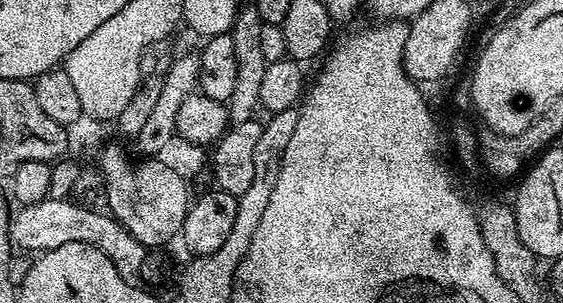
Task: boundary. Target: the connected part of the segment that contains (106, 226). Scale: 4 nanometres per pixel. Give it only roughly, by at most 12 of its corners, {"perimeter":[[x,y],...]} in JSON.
{"perimeter":[[46,200],[21,207],[17,247],[89,243],[121,276],[155,281],[163,265],[106,212]]}

